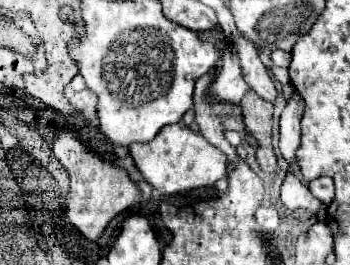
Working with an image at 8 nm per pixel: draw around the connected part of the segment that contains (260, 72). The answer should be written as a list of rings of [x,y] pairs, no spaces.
[[[239,38],[235,42],[239,58],[241,58],[241,68],[243,68],[243,76],[245,82],[249,84],[251,90],[255,90],[261,98],[273,102],[277,96],[277,90],[269,78],[269,70],[265,68],[265,64],[259,58],[259,50],[247,40],[247,38]]]

